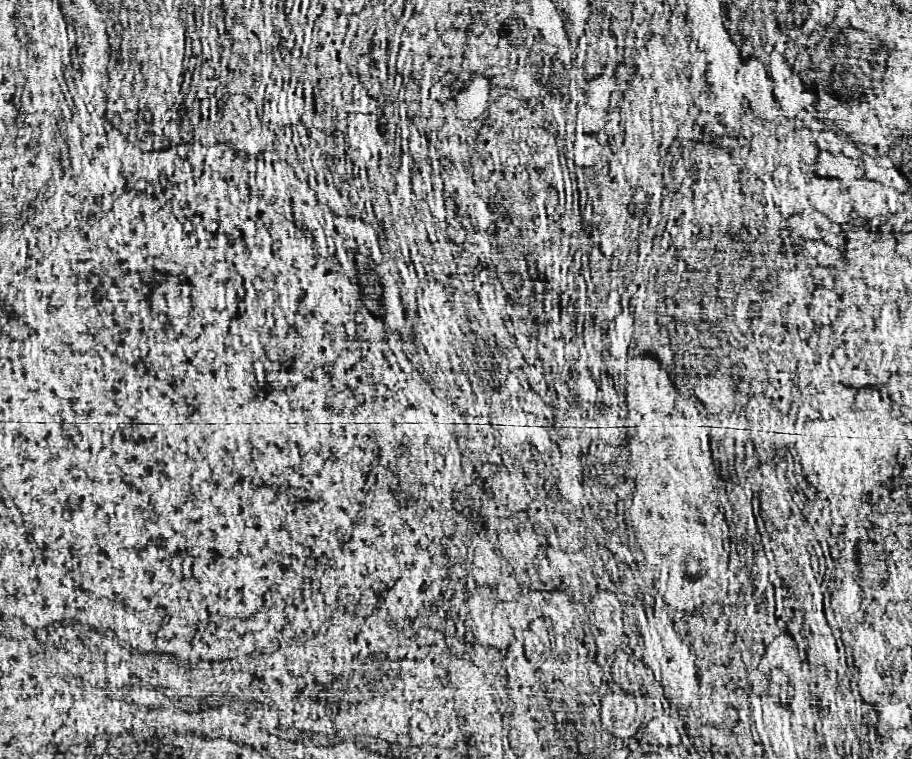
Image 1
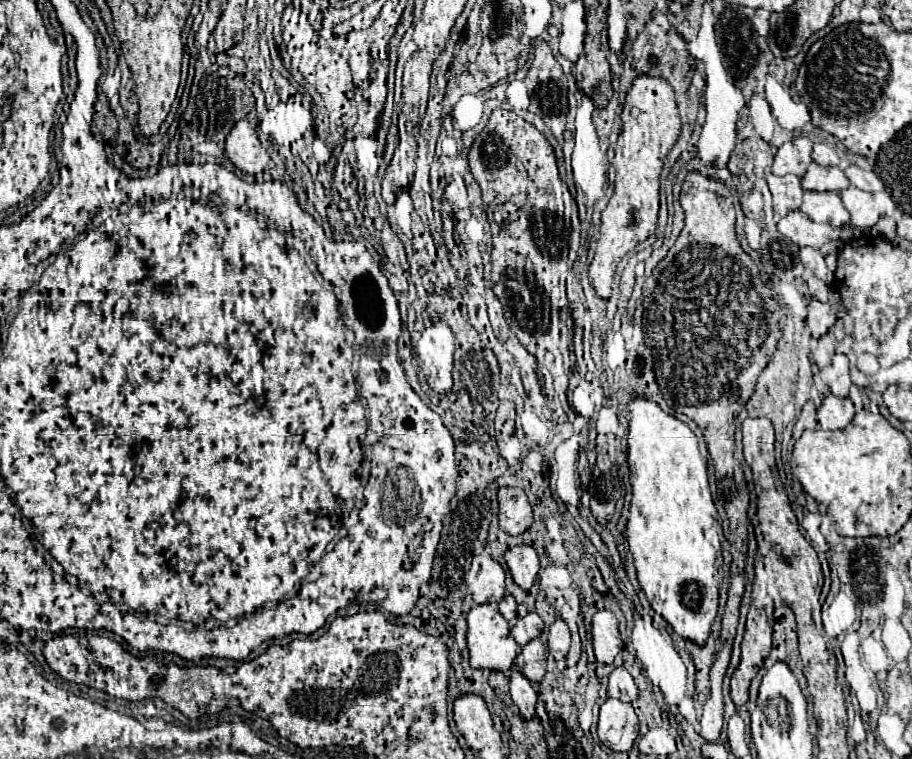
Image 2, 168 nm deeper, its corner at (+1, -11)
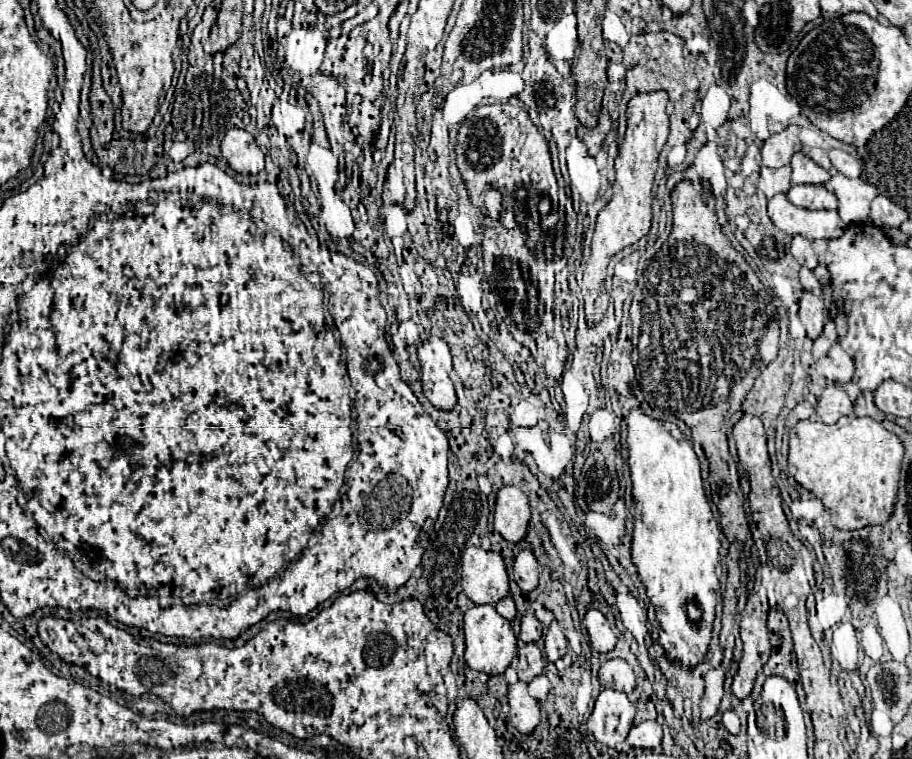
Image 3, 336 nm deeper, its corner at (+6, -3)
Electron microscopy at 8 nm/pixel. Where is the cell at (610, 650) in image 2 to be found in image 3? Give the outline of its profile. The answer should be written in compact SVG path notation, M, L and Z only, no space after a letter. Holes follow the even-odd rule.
M589 609L585 613L585 619L583 619L583 625L587 627L587 633L589 633L589 641L591 641L591 647L599 653L607 653L615 647L617 643L617 637L615 633L611 631L609 623L607 623L607 617L599 611L599 609Z

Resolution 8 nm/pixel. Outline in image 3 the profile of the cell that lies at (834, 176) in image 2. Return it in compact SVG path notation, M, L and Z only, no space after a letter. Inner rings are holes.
M795 153L791 159L791 183L793 185L805 185L805 183L813 183L813 185L821 185L827 183L831 173L827 169L823 169L821 165L817 165L813 159L805 157L803 153Z

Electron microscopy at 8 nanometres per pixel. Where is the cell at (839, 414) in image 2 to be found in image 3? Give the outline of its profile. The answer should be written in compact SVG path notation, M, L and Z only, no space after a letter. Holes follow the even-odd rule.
M831 383L825 387L815 409L817 409L817 415L821 417L823 423L833 425L839 421L839 417L853 413L853 403L851 403L849 395L839 385Z

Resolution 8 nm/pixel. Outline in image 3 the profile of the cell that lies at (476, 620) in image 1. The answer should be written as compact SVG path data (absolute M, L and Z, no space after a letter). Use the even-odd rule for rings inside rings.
M473 605L471 609L467 609L463 631L465 631L465 661L475 671L499 675L517 655L517 637L511 629L511 623L505 617L501 617L493 605Z

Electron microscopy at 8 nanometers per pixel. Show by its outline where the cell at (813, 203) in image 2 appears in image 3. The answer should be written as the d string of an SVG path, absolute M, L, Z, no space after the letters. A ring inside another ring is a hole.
M793 185L787 197L803 209L837 209L837 197L825 185Z

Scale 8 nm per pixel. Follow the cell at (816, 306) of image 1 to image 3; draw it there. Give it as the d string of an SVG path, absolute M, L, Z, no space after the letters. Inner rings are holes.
M805 291L799 299L799 319L807 329L807 337L815 339L821 333L825 321L829 321L829 313L823 299Z

